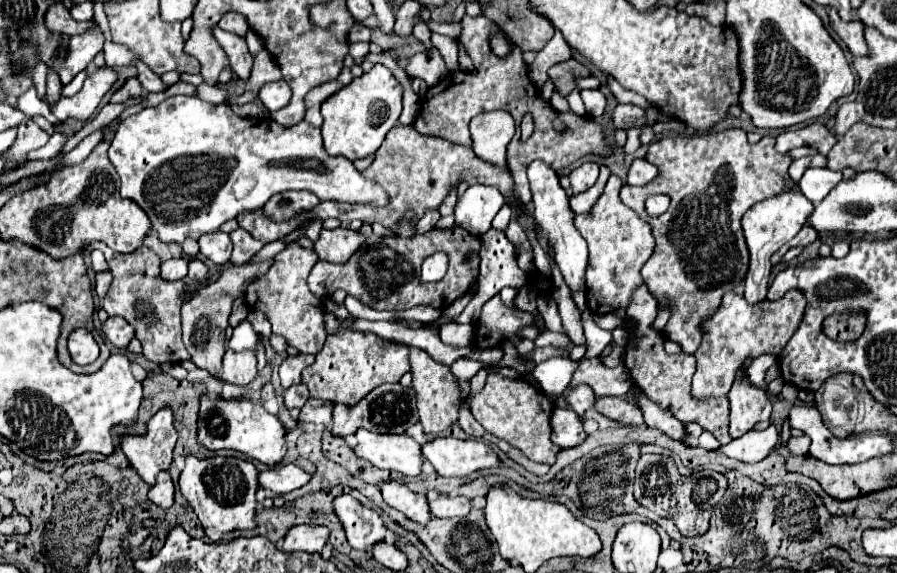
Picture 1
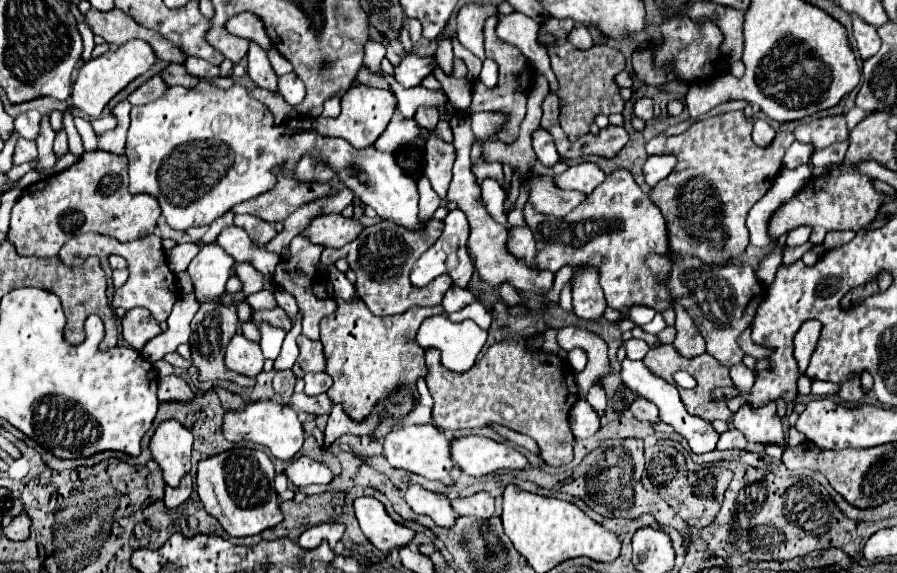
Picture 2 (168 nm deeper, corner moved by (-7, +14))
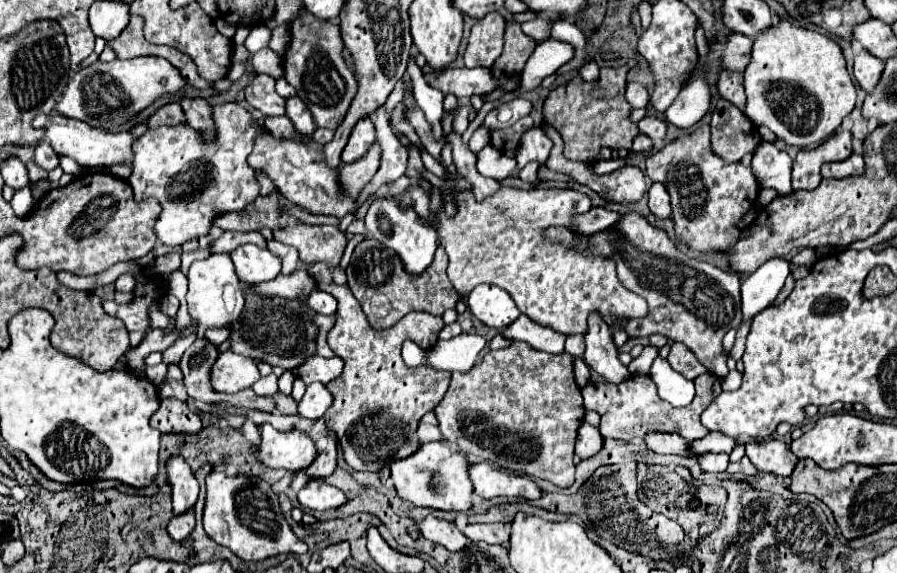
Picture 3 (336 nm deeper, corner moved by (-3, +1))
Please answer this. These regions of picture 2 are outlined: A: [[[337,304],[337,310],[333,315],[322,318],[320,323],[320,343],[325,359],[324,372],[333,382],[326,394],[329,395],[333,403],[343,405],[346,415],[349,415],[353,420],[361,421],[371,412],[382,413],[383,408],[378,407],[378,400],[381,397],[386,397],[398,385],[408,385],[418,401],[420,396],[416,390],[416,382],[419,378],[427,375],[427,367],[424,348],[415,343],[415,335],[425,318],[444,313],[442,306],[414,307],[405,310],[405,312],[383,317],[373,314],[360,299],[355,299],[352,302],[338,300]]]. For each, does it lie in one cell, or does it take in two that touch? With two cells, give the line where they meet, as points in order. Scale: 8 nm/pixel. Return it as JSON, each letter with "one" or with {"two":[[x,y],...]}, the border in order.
{"A":"one"}

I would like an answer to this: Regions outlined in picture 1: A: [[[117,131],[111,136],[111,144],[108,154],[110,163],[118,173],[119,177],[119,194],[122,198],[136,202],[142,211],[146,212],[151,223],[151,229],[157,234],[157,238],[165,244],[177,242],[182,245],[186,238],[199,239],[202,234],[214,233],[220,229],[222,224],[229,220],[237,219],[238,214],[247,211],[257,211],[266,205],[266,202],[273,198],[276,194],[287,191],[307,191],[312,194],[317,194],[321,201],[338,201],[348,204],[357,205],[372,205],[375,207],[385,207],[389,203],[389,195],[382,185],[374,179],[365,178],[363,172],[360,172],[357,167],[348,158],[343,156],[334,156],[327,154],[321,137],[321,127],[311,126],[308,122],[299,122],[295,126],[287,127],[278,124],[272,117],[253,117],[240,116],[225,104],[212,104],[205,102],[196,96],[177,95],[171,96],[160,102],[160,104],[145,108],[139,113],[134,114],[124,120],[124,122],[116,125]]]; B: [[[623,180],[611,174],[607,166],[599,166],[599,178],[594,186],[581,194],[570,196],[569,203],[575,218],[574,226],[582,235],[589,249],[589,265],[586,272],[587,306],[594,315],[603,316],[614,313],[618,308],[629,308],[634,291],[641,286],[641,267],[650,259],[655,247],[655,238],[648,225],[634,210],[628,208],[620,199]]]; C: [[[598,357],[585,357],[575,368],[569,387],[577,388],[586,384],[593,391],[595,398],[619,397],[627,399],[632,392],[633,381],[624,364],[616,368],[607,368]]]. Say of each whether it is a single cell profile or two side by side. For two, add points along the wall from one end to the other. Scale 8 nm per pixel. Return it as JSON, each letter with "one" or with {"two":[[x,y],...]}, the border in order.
{"A":"one","B":{"two":[[611,174],[605,183],[604,189],[591,207],[586,212],[580,212],[575,215]]},"C":"one"}

